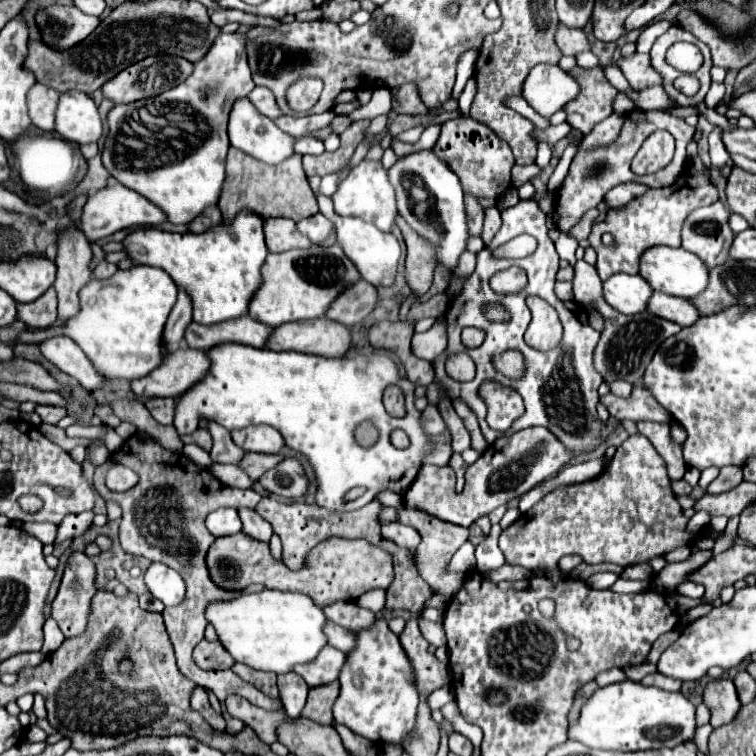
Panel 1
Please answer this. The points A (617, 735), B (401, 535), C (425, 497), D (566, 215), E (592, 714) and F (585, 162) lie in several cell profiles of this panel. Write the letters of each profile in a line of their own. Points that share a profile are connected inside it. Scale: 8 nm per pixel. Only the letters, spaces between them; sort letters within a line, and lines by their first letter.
A E
B
C
D F

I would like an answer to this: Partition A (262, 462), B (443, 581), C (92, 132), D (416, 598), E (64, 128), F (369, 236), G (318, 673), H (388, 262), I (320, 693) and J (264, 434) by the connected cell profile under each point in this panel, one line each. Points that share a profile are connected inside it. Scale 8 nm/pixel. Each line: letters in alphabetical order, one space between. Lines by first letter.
A
B
C E
D
F H
G
I
J

